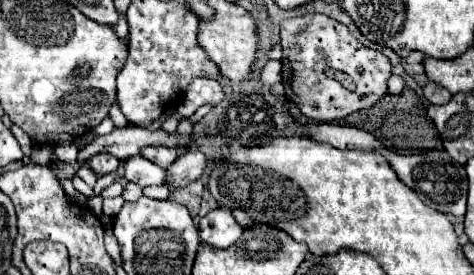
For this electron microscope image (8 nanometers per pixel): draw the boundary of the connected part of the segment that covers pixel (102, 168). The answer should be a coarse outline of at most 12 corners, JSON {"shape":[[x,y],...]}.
{"shape":[[106,152],[94,154],[86,164],[96,174],[110,174],[118,158]]}

